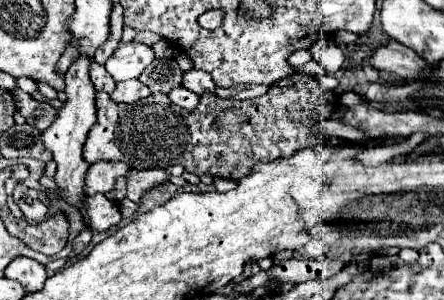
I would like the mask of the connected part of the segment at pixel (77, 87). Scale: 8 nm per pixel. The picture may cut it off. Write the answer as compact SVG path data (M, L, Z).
M80 55L70 69L66 71L66 105L62 107L62 111L58 113L56 121L42 133L42 141L46 145L46 149L52 153L54 161L58 163L58 171L56 171L56 189L48 189L46 193L56 195L58 199L62 199L66 205L82 209L84 201L86 201L86 169L88 163L82 157L82 147L86 141L86 135L90 131L90 127L96 121L96 105L94 105L94 95L96 89L94 85L90 85L90 65L94 63L94 57L90 55Z

